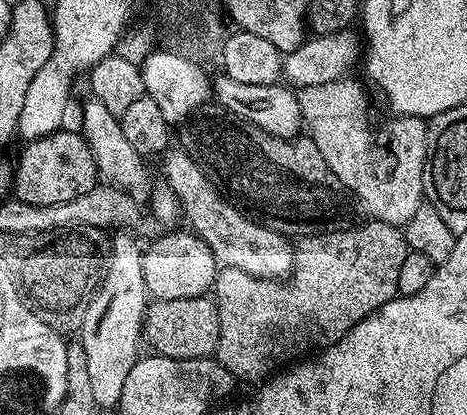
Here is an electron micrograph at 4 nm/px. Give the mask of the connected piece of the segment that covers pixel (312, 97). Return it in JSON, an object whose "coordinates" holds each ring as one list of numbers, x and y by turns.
{"coordinates":[[346,75,341,80,324,83,320,86,304,86,297,90,298,102,308,136,320,147,324,163,338,176,351,194,367,209,375,221,404,227,416,215,416,207,424,204,422,180,426,170,426,126,421,117,391,116,387,125,379,129,370,126,370,101,366,93]]}

